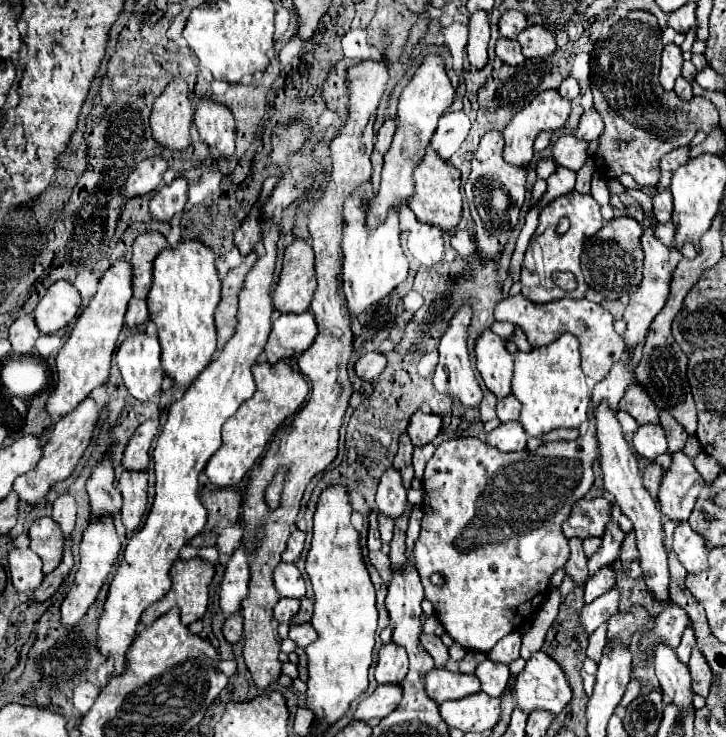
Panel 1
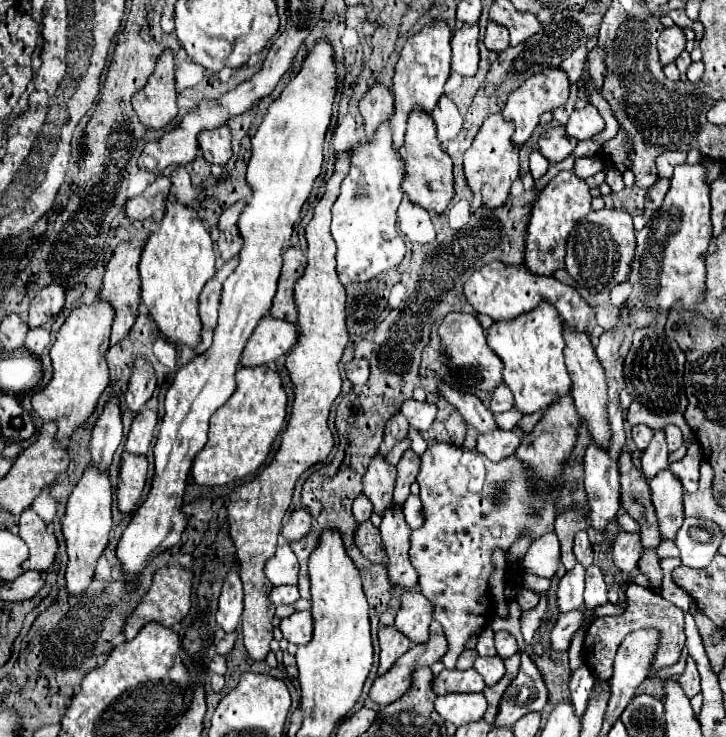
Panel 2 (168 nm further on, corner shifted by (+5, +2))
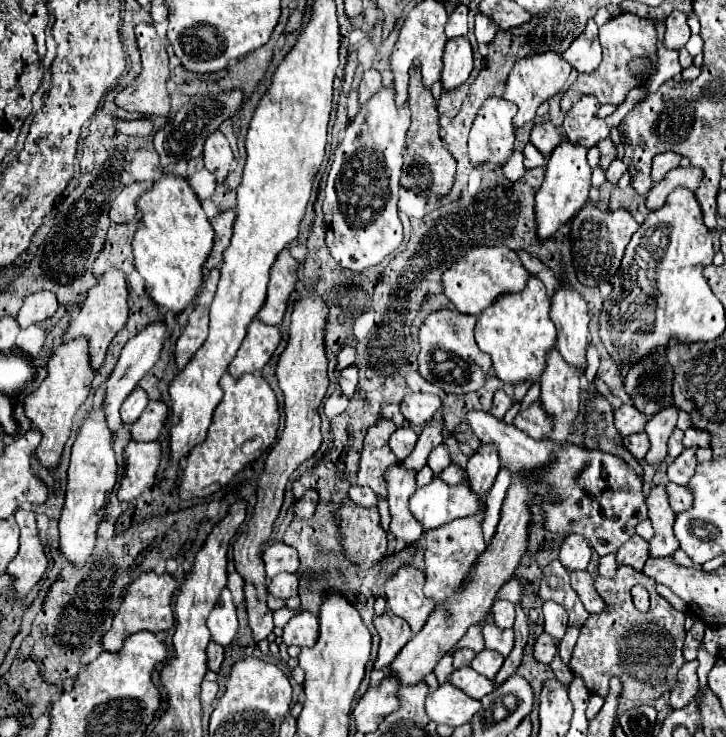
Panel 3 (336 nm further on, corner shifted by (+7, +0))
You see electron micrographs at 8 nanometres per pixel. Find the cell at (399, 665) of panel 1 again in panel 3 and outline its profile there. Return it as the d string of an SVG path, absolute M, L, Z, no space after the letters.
M382 614L374 620L374 626L380 634L380 650L378 658L374 662L376 670L384 670L390 666L390 662L396 658L396 654L406 646L406 642L412 638L412 630L406 624L406 620L394 616L394 614Z

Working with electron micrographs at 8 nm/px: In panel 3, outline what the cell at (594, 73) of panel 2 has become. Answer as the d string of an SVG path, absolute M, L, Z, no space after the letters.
M622 14L618 18L610 18L600 28L600 44L602 44L602 54L604 54L602 64L598 66L596 72L576 78L576 82L564 92L560 108L568 112L582 96L594 96L600 104L616 104L616 106L622 104L626 94L638 84L638 80L628 70L628 62L634 56L650 56L652 66L646 72L646 76L650 76L656 68L656 42L658 42L658 36L656 36L652 20L644 20L636 14Z

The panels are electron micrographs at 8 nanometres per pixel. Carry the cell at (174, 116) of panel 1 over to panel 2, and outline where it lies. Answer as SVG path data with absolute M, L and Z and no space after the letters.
M172 50L160 54L148 84L132 96L132 108L148 128L166 128L178 114Z

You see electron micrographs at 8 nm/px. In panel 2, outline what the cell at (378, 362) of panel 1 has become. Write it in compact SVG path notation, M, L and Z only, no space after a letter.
M354 358L350 362L346 362L346 378L352 382L354 388L360 388L368 382L368 376L370 376L370 364L366 358Z

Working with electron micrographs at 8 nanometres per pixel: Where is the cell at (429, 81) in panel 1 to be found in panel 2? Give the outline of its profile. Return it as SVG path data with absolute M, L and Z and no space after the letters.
M438 20L438 22L432 22L424 28L420 28L418 32L414 32L406 40L406 44L400 52L400 58L394 68L394 84L392 84L392 92L396 98L394 116L390 118L396 146L400 146L404 142L406 120L408 120L408 114L412 112L412 108L418 106L426 112L432 112L432 108L444 94L444 84L450 76L450 36L452 36L452 30L446 26L446 22Z

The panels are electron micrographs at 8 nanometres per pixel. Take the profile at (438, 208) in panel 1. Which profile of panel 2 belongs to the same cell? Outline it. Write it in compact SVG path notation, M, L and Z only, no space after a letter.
M414 108L412 114L408 116L404 158L406 158L406 170L408 170L408 176L402 182L404 194L410 198L410 202L420 204L428 212L442 214L454 196L454 176L452 176L454 164L450 156L440 148L440 142L436 138L436 126L430 112Z

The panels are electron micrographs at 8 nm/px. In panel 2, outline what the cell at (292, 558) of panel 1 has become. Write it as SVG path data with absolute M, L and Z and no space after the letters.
M298 508L298 510L292 512L290 520L288 520L286 526L282 528L282 536L284 536L288 542L300 540L302 536L308 534L310 522L312 522L312 514L308 514L308 510L304 510L304 508Z

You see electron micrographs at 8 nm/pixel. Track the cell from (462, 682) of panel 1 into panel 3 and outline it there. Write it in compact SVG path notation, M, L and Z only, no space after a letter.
M462 668L462 670L454 670L448 678L450 684L454 684L454 688L466 692L468 696L482 700L486 694L490 694L494 690L494 682L486 680L482 674L474 672L472 668Z

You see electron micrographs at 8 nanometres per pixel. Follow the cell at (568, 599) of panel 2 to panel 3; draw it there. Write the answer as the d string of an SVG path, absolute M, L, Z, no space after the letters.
M546 600L542 610L544 610L544 632L554 636L554 642L560 642L560 638L566 632L566 622L568 622L566 608L554 600Z

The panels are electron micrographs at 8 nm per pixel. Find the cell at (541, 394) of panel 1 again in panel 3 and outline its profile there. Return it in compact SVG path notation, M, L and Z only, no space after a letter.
M532 276L530 284L526 284L518 296L502 296L498 304L486 308L476 322L476 342L480 350L490 354L494 374L504 384L516 386L526 380L532 384L538 382L546 370L548 352L556 348L556 328L550 318L550 300L544 284Z

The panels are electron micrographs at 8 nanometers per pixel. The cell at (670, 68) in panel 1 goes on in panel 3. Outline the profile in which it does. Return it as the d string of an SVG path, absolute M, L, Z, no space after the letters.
M672 12L672 16L668 16L664 20L666 24L666 34L664 34L664 46L668 50L680 50L684 48L684 44L690 38L690 28L686 24L686 14L684 12Z

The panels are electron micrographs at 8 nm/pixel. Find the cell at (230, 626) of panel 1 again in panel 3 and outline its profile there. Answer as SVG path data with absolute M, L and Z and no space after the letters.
M210 640L210 644L208 644L208 668L218 672L222 660L224 660L224 648L220 644L216 644L214 640Z

